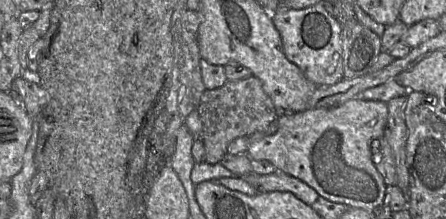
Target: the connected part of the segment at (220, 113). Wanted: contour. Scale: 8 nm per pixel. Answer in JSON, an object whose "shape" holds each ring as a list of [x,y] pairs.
{"shape":[[[254,76],[230,80],[222,87],[207,89],[196,111],[203,125],[200,139],[205,146],[205,161],[210,164],[221,163],[233,140],[266,130],[277,121],[281,113],[263,90],[261,80]]]}

